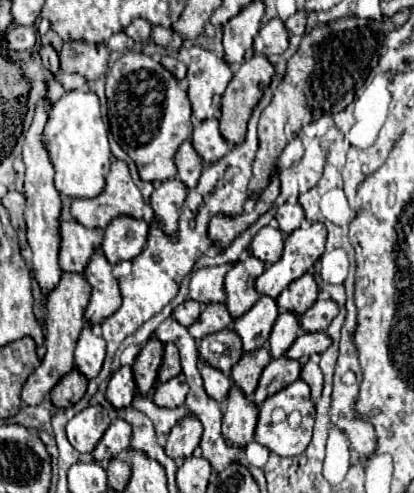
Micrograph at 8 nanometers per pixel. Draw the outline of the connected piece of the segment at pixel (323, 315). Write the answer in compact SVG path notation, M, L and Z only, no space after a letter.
M316 300L312 308L308 308L300 316L300 326L306 332L324 332L332 318L338 314L338 306L332 300Z

